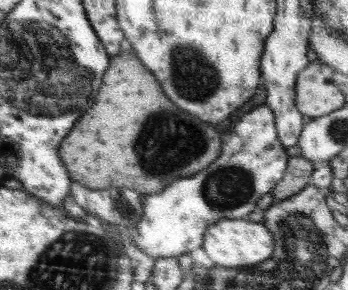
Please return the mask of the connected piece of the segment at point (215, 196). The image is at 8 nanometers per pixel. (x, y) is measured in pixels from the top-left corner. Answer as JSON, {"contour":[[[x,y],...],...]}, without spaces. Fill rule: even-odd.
{"contour":[[[261,104],[238,120],[234,127],[225,133],[224,152],[193,177],[185,177],[165,186],[161,192],[144,195],[143,215],[136,223],[138,237],[133,239],[137,249],[151,257],[178,257],[191,253],[201,247],[205,232],[213,224],[225,219],[248,219],[259,199],[272,191],[284,177],[285,165],[288,165],[283,142],[277,141],[275,110],[269,105]]]}

